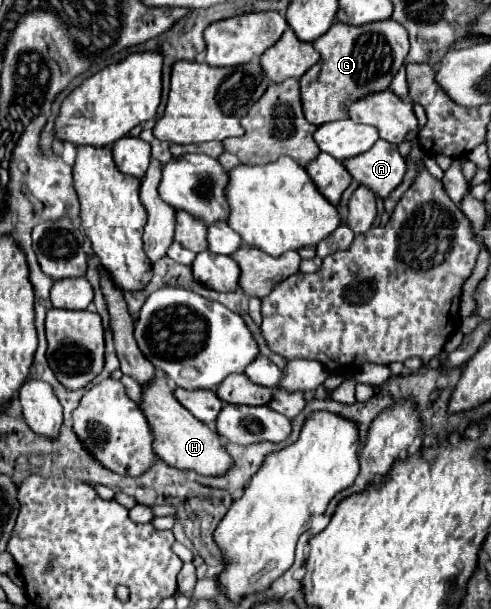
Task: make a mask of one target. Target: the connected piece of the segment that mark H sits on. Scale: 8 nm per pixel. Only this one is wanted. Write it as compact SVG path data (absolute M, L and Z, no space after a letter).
M156 374L156 380L152 384L142 386L142 400L140 410L144 412L150 428L152 428L152 448L158 458L162 458L166 464L180 468L180 470L196 470L202 476L220 476L226 474L232 466L232 458L224 450L220 436L210 430L204 422L196 420L172 394L168 380L164 374Z

